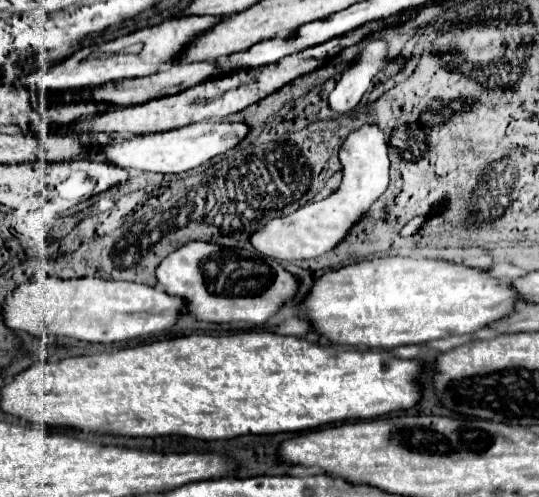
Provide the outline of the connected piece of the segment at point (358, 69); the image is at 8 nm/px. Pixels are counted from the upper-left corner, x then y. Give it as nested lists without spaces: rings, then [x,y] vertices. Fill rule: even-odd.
[[[370,40],[366,50],[358,56],[354,64],[350,64],[344,72],[332,94],[328,96],[328,104],[336,114],[352,112],[364,92],[370,88],[372,78],[388,64],[386,44],[382,40]]]

